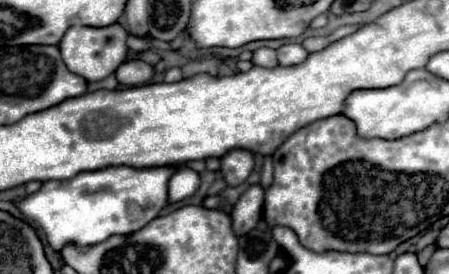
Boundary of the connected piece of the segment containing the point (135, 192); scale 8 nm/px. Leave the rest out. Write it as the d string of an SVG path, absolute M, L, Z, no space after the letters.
M111 166L103 170L83 172L69 180L43 182L41 190L17 200L19 210L35 220L47 234L53 250L75 242L79 246L93 246L113 234L131 234L147 226L169 200L169 180L177 166L155 166L135 170L131 166Z

